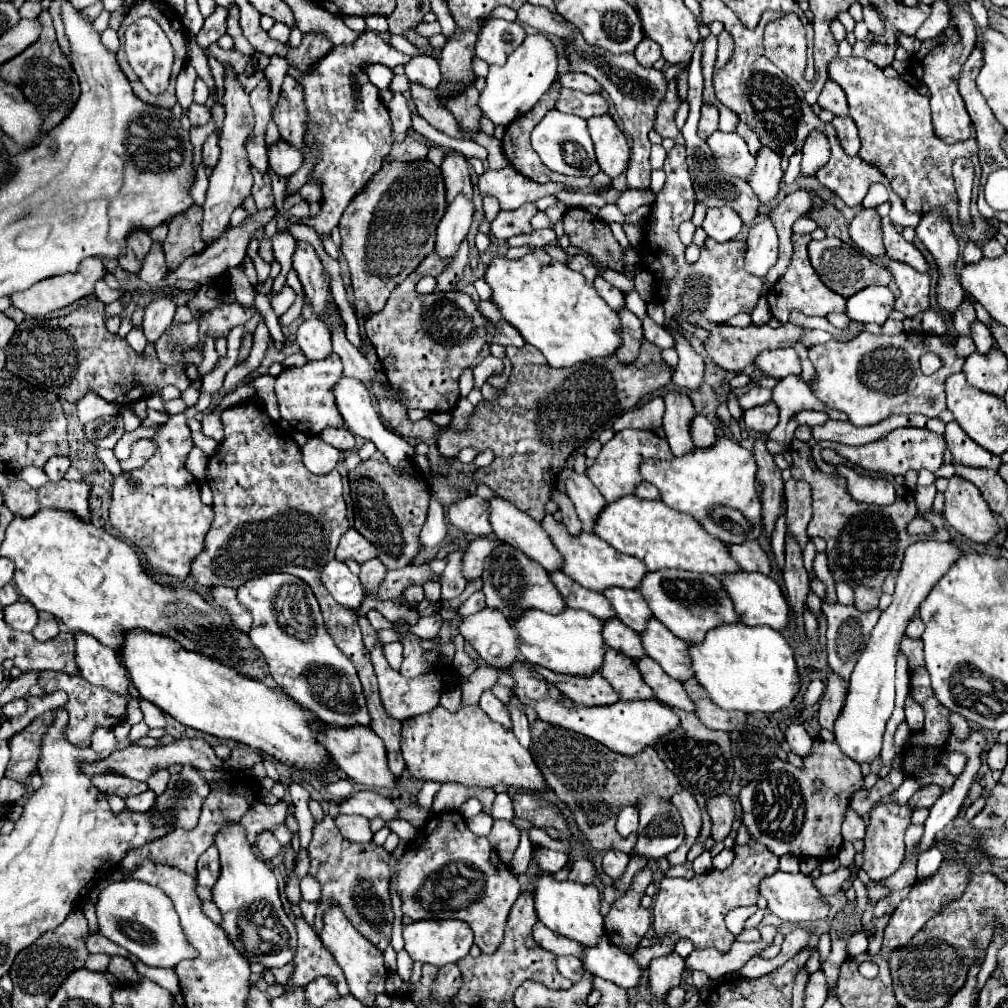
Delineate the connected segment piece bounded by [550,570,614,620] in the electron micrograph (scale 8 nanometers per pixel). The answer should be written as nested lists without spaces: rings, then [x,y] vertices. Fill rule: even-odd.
[[[560,570],[550,572],[550,580],[558,588],[558,592],[562,594],[568,608],[586,610],[586,612],[590,612],[592,616],[596,616],[600,620],[608,620],[608,618],[614,616],[614,610],[610,608],[610,604],[606,602],[606,598],[600,592],[586,590],[580,584],[574,584],[574,580],[564,576]]]

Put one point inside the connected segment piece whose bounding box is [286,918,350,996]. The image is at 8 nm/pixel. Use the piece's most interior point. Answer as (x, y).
(311, 960)

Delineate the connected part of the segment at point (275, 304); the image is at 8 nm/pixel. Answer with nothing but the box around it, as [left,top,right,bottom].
[270,284,296,316]

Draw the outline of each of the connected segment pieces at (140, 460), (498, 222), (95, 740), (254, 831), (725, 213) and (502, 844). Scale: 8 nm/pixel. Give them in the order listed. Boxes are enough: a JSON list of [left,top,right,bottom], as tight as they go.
[[124,438,154,470],[490,204,538,240],[90,728,118,752],[240,800,288,846],[702,208,742,242],[488,820,520,854]]

